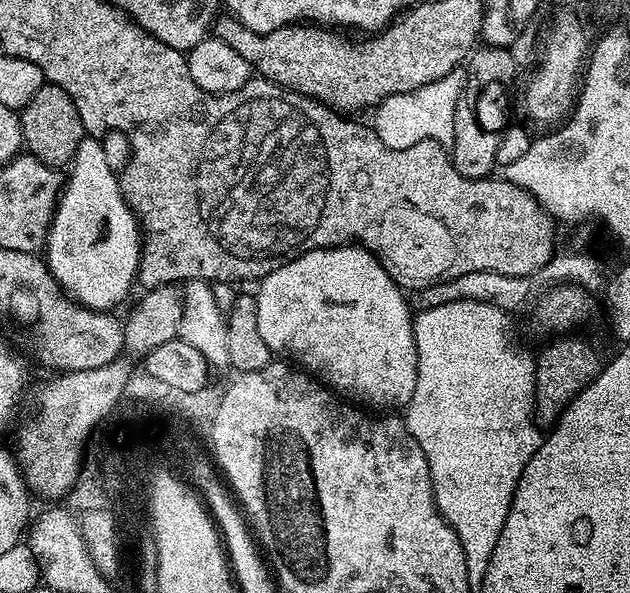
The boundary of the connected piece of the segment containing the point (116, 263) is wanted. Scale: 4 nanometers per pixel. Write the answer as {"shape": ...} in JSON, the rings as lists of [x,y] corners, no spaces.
{"shape":[[[86,138],[76,151],[76,158],[67,173],[69,176],[63,181],[60,198],[56,201],[56,213],[48,231],[46,263],[52,277],[77,304],[95,308],[97,312],[108,312],[115,304],[122,303],[132,283],[137,283],[142,233],[140,221],[132,213],[132,207],[124,201],[117,173],[112,173],[111,166],[104,164],[104,148],[100,143],[99,139]]]}

